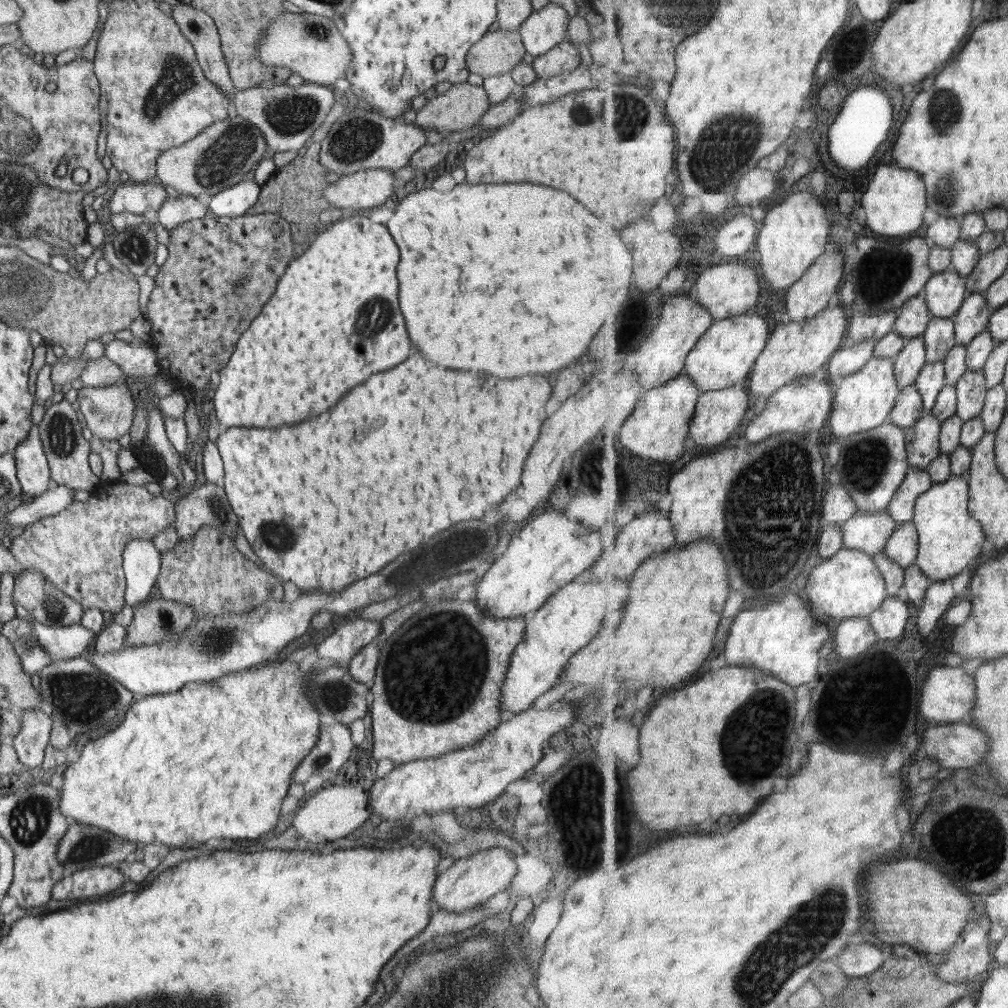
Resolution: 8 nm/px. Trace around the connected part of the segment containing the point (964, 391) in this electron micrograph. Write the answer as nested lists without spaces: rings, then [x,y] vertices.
[[[970,369],[957,384],[959,415],[966,421],[978,418],[985,411],[989,395],[989,380],[985,370]]]

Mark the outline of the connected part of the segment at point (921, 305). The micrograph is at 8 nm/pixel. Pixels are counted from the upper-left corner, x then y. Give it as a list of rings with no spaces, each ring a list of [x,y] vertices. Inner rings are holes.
[[[924,295],[911,298],[909,302],[899,308],[899,311],[897,330],[911,339],[924,335],[929,329],[932,319],[935,318]]]

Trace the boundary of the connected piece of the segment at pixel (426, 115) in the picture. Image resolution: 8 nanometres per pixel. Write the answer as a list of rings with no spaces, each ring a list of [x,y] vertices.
[[[467,81],[454,84],[450,91],[428,100],[427,104],[417,112],[416,125],[421,128],[436,128],[440,132],[462,131],[474,126],[479,118],[491,107],[484,87],[470,85]]]

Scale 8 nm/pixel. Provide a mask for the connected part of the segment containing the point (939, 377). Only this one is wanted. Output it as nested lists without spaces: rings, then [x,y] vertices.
[[[930,361],[924,367],[917,385],[920,392],[924,395],[927,410],[932,412],[938,404],[942,391],[949,385],[945,361]]]

